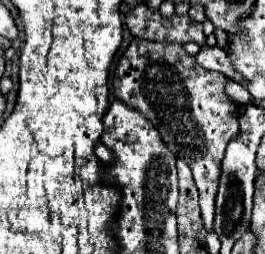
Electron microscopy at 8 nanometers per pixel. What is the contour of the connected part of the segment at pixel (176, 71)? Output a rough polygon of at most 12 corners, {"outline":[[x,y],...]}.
{"outline":[[137,38],[115,96],[189,162],[211,230],[221,160],[239,132],[225,76]]}

